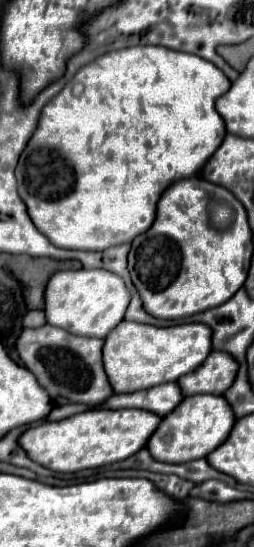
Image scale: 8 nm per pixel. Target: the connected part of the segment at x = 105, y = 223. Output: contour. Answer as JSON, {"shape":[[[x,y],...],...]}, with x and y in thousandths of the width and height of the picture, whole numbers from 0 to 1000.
{"shape":[[[512,84],[323,121],[165,197],[150,234],[63,303],[71,355],[134,413],[213,450],[268,457],[409,457],[520,442],[598,413],[630,355],[685,329],[772,318],[874,263],[890,234],[843,186],[898,161],[906,146],[819,110],[646,84]]]}

